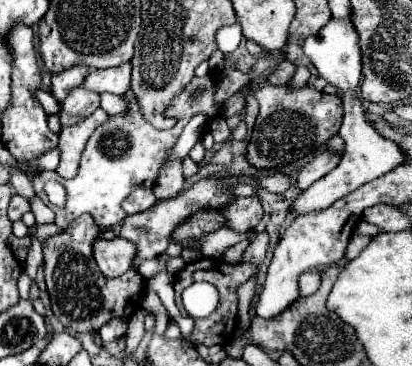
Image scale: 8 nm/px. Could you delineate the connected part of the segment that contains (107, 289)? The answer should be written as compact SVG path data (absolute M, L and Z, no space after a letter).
M80 215L68 229L50 235L42 241L44 251L44 279L52 301L54 315L74 331L86 333L90 329L98 329L110 319L130 319L146 291L144 277L130 269L118 279L108 279L98 271L94 263L94 239L100 239L102 231L96 227L90 215Z

